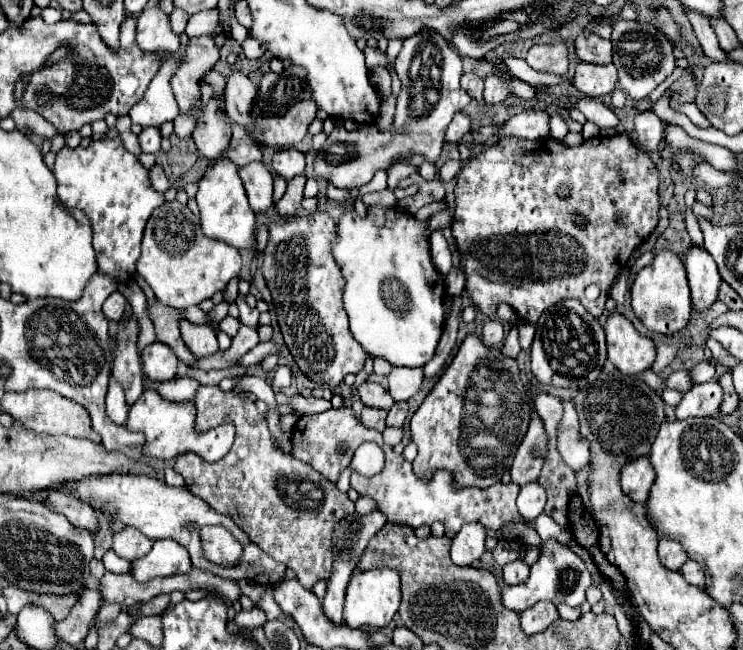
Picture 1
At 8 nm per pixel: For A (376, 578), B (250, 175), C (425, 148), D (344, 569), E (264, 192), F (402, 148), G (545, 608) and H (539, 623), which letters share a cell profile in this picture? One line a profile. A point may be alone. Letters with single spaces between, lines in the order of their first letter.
A
B E
C F
D
G H

